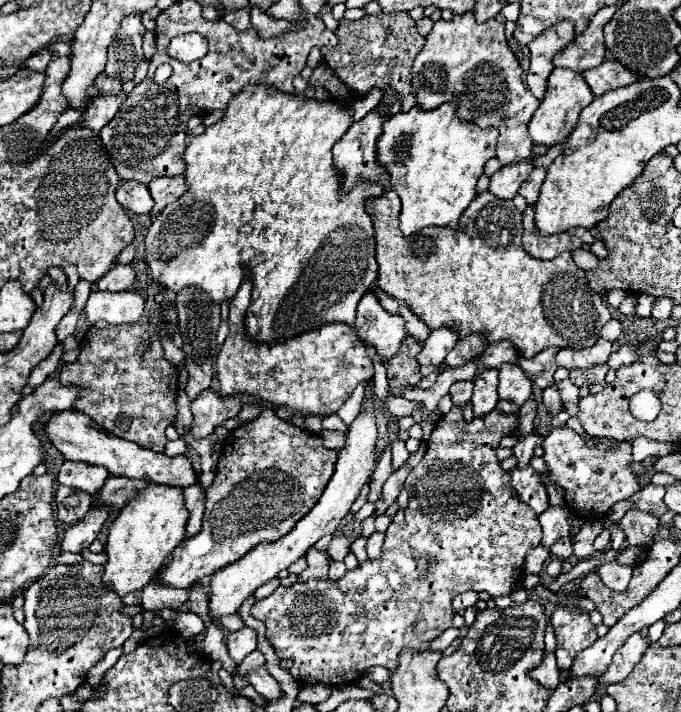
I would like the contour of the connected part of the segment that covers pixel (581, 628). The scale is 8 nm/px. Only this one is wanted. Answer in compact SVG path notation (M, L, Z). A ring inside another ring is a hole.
M558 607L552 617L550 623L556 631L556 659L558 659L558 667L568 671L574 657L584 651L586 647L590 647L598 635L594 631L594 625L588 617L588 613L580 611L580 609L562 609Z

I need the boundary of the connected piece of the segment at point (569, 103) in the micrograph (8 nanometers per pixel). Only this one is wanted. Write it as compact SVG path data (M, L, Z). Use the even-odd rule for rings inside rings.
M554 69L550 79L548 79L548 89L544 99L540 101L540 107L536 109L536 113L530 119L530 137L536 145L544 145L544 147L554 147L556 143L564 143L570 135L570 131L576 127L578 115L580 111L590 105L594 101L594 95L588 87L588 83L584 81L584 77L576 71L570 69Z

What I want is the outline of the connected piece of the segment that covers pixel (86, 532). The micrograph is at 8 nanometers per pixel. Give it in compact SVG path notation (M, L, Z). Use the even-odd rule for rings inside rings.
M106 507L90 509L88 515L80 523L66 529L66 533L62 537L60 551L82 551L82 549L90 547L90 543L96 539L106 517L108 517Z

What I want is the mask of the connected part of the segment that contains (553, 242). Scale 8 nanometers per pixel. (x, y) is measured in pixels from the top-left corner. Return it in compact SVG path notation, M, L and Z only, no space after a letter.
M528 205L522 213L522 223L524 223L524 233L522 233L522 245L524 251L530 257L536 259L554 259L564 251L576 251L582 241L578 237L570 237L568 233L564 235L540 235L536 231L536 223L534 223L534 205Z

